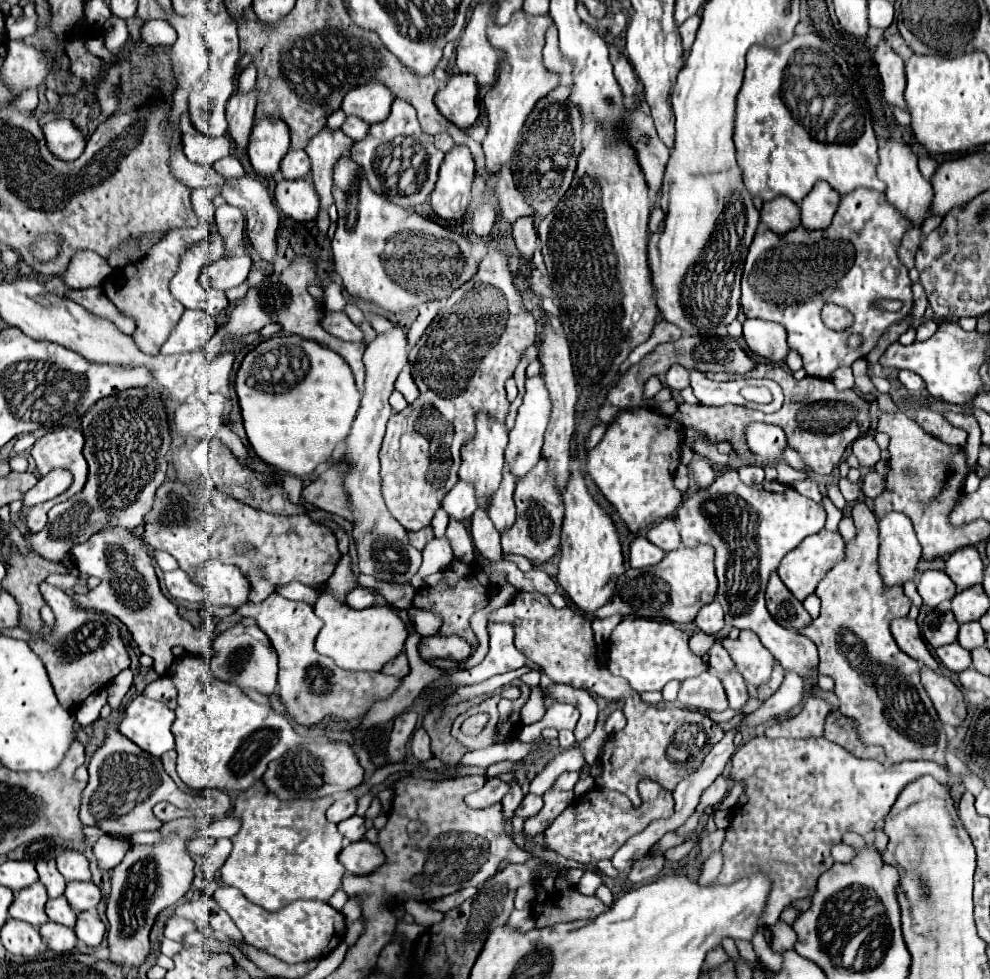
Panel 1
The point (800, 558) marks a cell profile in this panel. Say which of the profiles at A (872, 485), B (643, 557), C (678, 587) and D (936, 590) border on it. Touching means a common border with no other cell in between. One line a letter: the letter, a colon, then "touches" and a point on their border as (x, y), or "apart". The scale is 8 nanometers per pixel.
A: apart
B: apart
C: apart
D: apart

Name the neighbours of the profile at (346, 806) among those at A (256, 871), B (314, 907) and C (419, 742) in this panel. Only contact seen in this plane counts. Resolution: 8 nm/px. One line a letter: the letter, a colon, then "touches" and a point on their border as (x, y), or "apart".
A: touches (327, 809)
B: apart
C: apart

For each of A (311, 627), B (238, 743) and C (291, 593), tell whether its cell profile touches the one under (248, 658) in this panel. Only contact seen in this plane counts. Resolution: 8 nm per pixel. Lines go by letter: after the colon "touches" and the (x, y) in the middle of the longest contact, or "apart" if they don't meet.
A: touches (275, 652)
B: touches (223, 680)
C: apart

